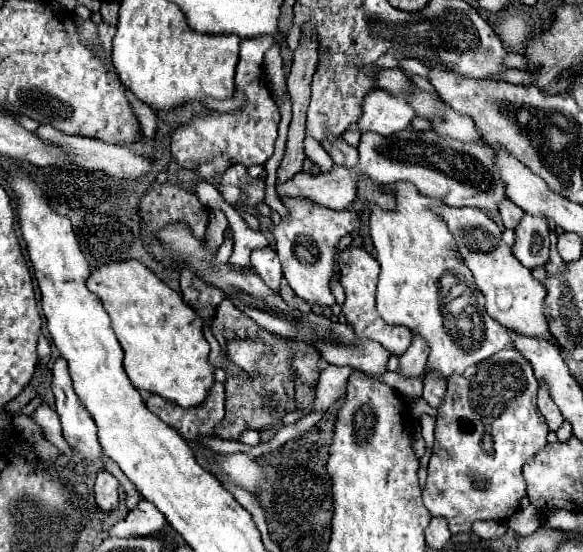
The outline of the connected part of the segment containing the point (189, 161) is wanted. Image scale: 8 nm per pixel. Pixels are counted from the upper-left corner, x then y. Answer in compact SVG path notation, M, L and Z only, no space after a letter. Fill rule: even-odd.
M272 36L248 38L240 42L240 62L236 68L236 88L246 94L246 106L236 112L210 112L208 116L196 116L188 126L182 126L172 136L172 156L186 170L196 170L200 164L214 160L216 156L230 158L230 164L264 164L272 152L278 138L280 110L266 86L262 72L262 62L266 50L274 44Z

